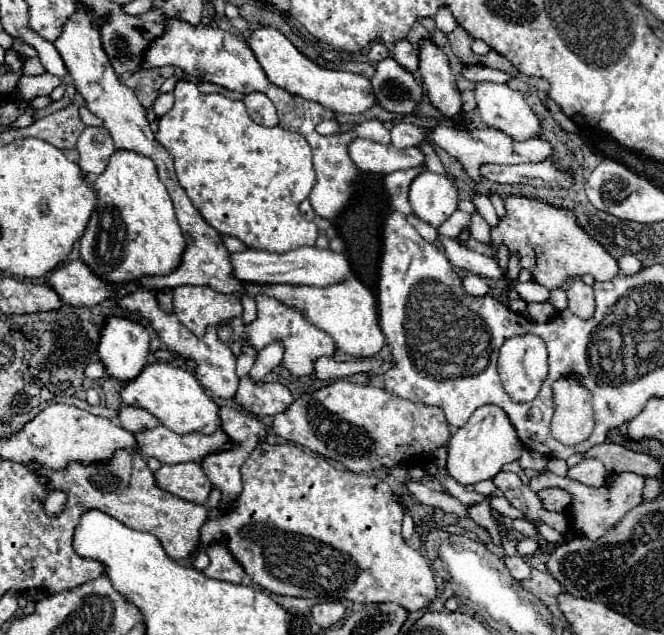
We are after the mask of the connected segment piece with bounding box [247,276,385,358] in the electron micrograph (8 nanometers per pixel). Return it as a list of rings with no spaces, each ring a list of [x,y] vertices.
[[[351,276],[345,280],[345,284],[333,284],[329,288],[309,288],[309,286],[287,286],[287,284],[273,284],[269,288],[261,286],[249,286],[249,296],[255,294],[269,294],[297,310],[303,312],[303,316],[325,330],[337,344],[339,350],[355,356],[355,358],[367,358],[381,352],[385,346],[385,336],[377,324],[377,302],[375,296],[361,284],[359,278]]]

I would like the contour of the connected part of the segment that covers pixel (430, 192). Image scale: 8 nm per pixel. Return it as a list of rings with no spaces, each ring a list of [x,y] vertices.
[[[425,170],[413,180],[409,202],[417,218],[433,228],[439,228],[457,210],[459,192],[449,176]]]

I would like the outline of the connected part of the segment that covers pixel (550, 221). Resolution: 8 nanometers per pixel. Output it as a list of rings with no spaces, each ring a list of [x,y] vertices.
[[[521,196],[505,198],[507,218],[493,228],[493,248],[499,244],[509,246],[511,252],[521,254],[521,266],[533,274],[533,280],[545,288],[563,286],[569,278],[593,274],[597,282],[611,280],[619,274],[615,258],[591,240],[577,224],[569,210],[553,208],[541,200],[525,200]]]

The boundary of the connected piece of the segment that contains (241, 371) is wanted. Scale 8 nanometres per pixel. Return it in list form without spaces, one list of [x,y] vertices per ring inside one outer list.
[[[243,344],[243,354],[237,358],[237,370],[235,370],[237,376],[239,378],[247,376],[249,370],[251,370],[251,366],[253,366],[253,362],[255,362],[255,350],[249,348],[247,344]]]

